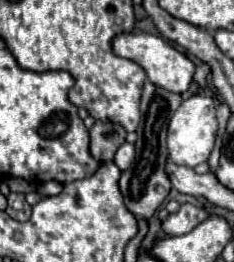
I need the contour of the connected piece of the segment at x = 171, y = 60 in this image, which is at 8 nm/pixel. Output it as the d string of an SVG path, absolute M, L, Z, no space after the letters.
M130 32L130 34L118 34L112 42L112 48L118 56L122 58L128 58L136 64L140 64L148 76L148 80L164 90L170 90L170 92L176 92L176 94L182 94L190 88L192 84L192 78L194 78L194 62L178 52L168 40L164 40L162 36L154 36L154 34L146 34L146 32Z

